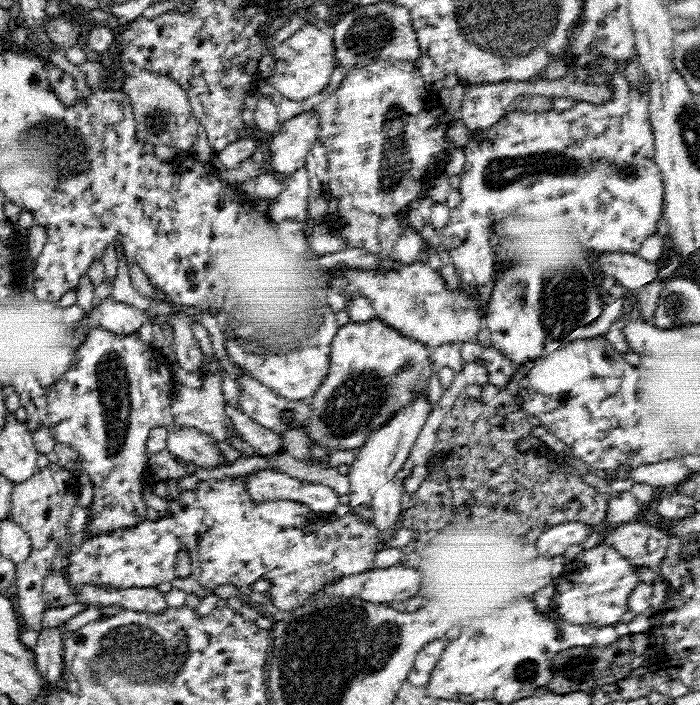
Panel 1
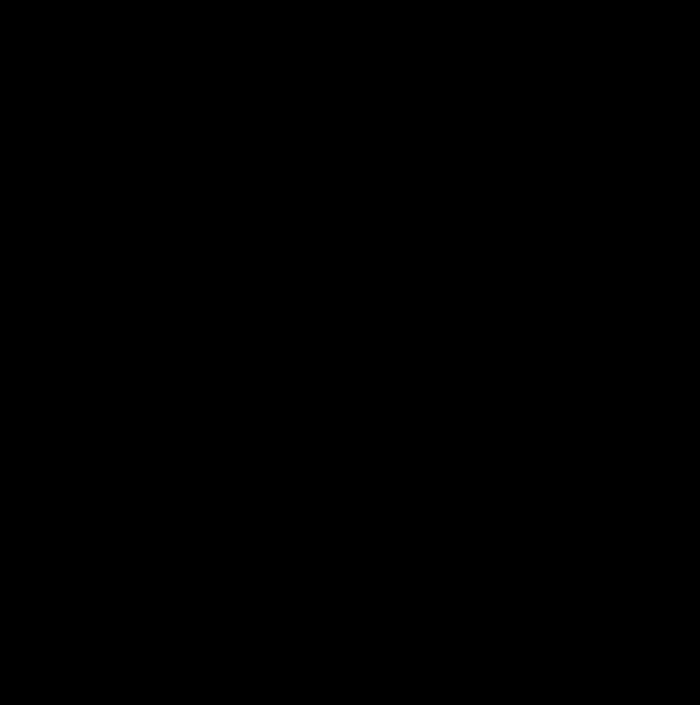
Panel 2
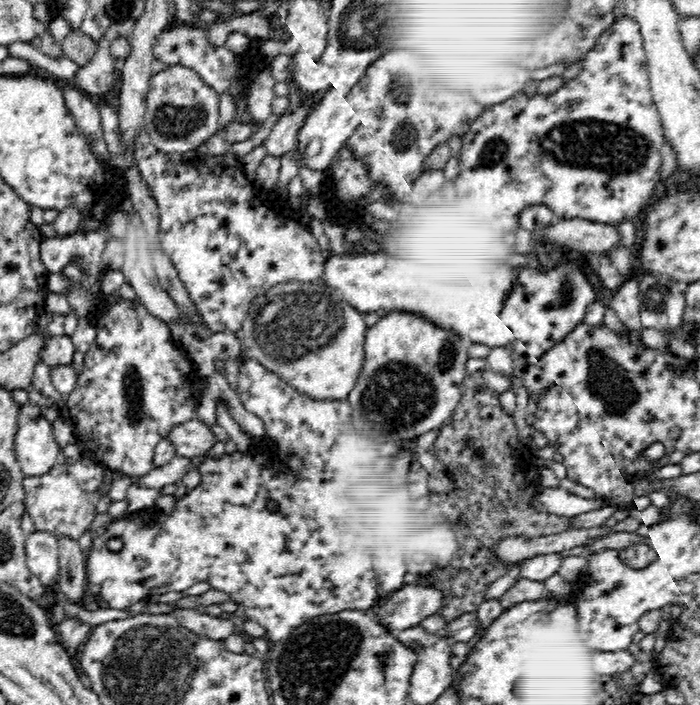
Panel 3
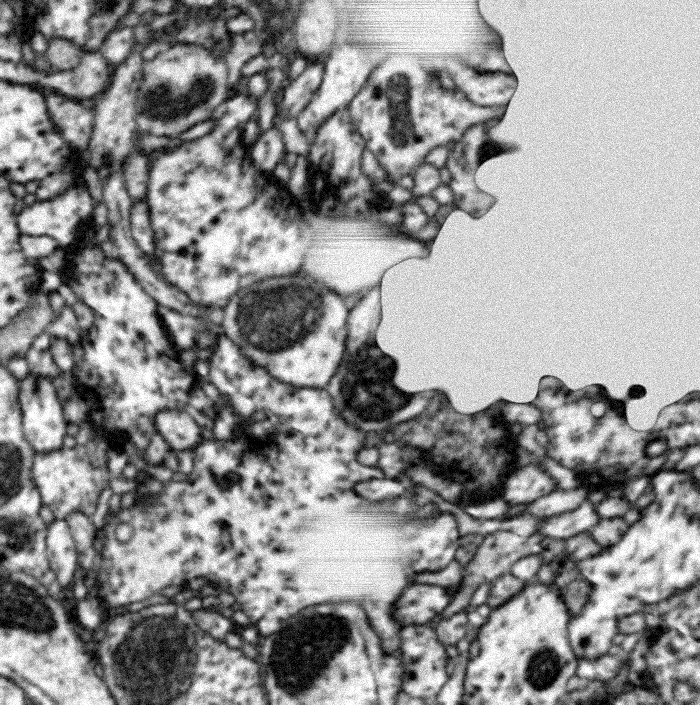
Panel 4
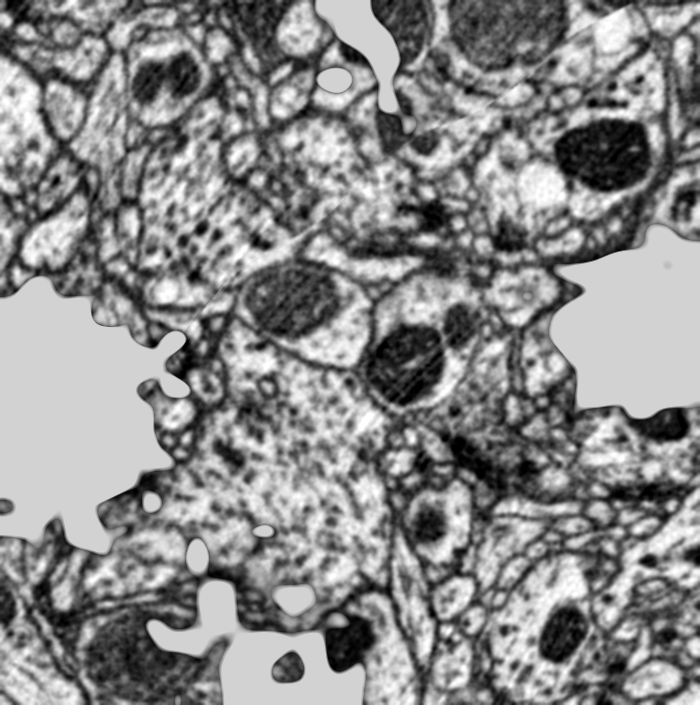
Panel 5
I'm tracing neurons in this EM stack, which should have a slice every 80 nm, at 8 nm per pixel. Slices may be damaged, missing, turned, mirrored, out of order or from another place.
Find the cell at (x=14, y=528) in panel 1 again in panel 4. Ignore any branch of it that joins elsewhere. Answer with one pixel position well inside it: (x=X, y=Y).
(x=62, y=554)

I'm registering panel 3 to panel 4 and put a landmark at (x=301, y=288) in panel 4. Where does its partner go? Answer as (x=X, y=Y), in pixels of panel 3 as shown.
(x=320, y=297)

